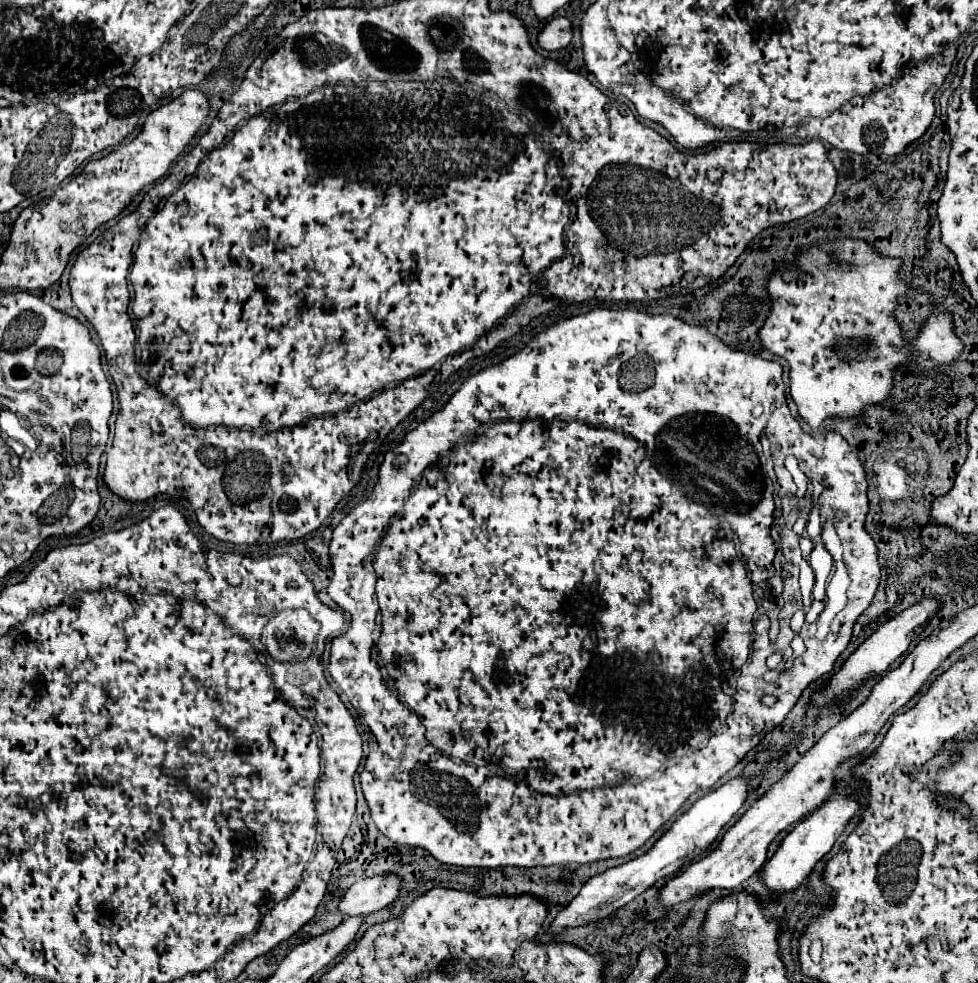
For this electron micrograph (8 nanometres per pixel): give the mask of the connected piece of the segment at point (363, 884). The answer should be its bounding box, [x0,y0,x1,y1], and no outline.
[339,874,401,916]

